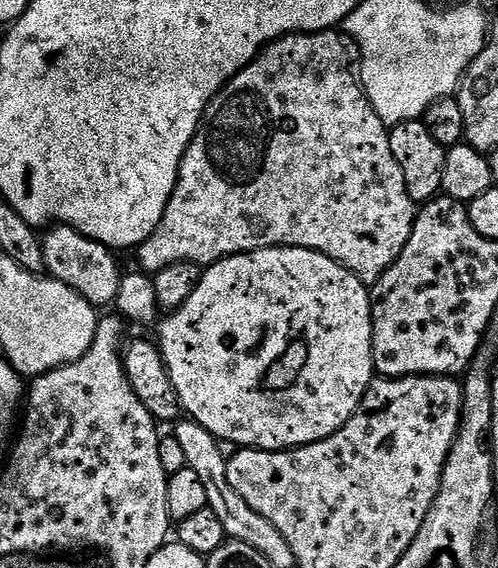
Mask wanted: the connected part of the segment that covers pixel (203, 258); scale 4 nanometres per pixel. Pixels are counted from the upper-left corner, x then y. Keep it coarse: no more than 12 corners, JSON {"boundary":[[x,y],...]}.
{"boundary":[[336,31],[206,107],[148,275],[318,251],[371,287],[418,205]]}

